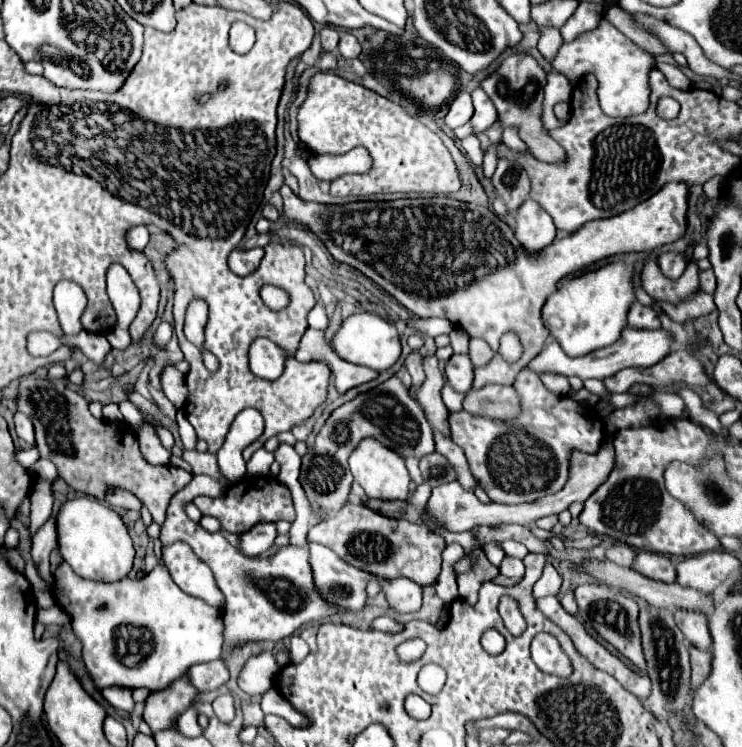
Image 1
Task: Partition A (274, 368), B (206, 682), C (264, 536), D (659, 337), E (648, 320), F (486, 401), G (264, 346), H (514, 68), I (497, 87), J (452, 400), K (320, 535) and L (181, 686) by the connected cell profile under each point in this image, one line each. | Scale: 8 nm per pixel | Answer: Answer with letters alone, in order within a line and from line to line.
A G
B
C
D
E
F
H I
J
K
L

